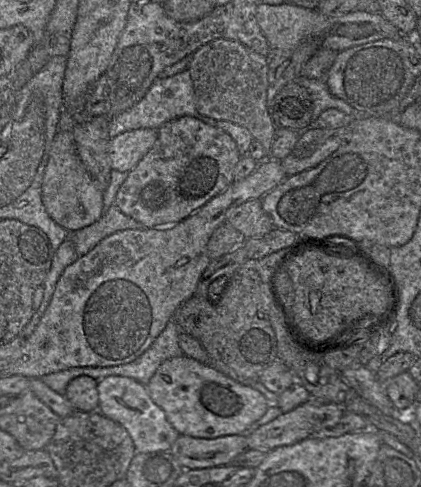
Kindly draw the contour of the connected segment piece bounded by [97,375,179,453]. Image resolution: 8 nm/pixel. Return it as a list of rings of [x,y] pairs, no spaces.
[[[106,376],[97,382],[98,411],[129,433],[136,453],[169,451],[179,433],[167,421],[164,411],[150,398],[146,386],[125,376]]]

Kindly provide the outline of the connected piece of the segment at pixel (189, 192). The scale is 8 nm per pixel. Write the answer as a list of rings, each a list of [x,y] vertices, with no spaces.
[[[195,117],[176,118],[164,123],[158,129],[155,144],[128,173],[117,191],[115,205],[123,214],[147,228],[179,223],[223,192],[234,181],[235,168],[241,157],[235,141],[223,130]]]

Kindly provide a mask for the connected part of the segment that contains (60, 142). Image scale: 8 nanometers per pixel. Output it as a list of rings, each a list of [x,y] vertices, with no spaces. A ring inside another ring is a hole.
[[[58,129],[55,134],[43,174],[42,202],[48,215],[68,232],[93,224],[104,213],[103,190],[80,161],[72,130]]]

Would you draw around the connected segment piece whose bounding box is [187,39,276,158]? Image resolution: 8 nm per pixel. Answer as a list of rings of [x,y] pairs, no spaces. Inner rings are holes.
[[[215,39],[197,49],[190,57],[190,73],[197,111],[216,121],[230,121],[246,128],[270,157],[276,131],[267,105],[268,62],[263,56],[232,40]]]

